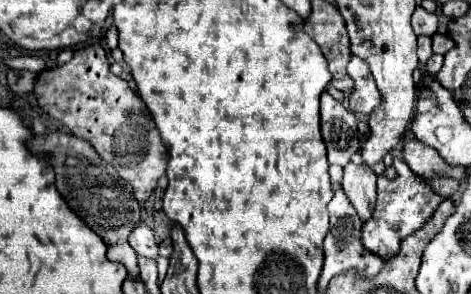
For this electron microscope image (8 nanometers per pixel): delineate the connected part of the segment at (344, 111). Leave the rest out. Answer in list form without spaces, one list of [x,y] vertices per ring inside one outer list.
[[[324,92],[320,98],[320,120],[322,138],[328,148],[328,162],[346,166],[360,150],[356,116],[342,102],[336,102]]]

